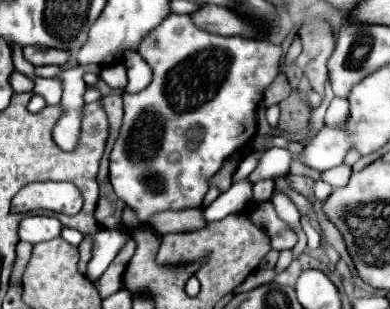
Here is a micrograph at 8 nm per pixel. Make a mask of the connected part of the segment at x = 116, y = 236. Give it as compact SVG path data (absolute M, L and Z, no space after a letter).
M102 229L100 233L90 235L90 237L94 239L94 255L88 263L88 279L96 283L130 235L120 229Z

